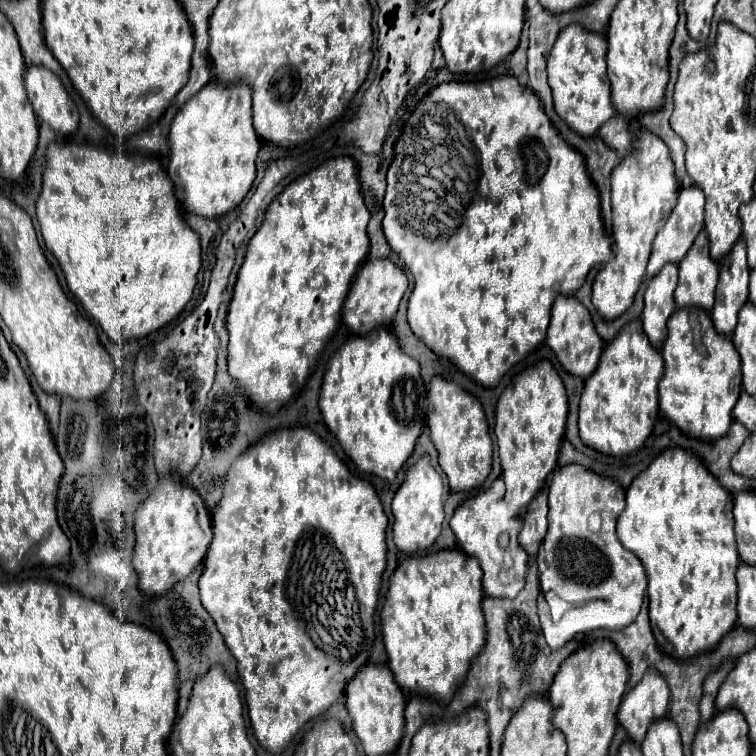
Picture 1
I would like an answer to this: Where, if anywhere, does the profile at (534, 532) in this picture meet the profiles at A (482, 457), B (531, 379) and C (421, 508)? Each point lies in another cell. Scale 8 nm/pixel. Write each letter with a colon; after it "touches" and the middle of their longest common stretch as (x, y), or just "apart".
A: apart
B: touches (531, 498)
C: apart

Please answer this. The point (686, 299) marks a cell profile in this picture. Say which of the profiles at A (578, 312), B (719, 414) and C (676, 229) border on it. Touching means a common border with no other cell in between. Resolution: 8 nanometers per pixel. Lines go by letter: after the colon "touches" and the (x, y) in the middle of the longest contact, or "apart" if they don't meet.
A: apart
B: touches (694, 305)
C: touches (690, 247)

